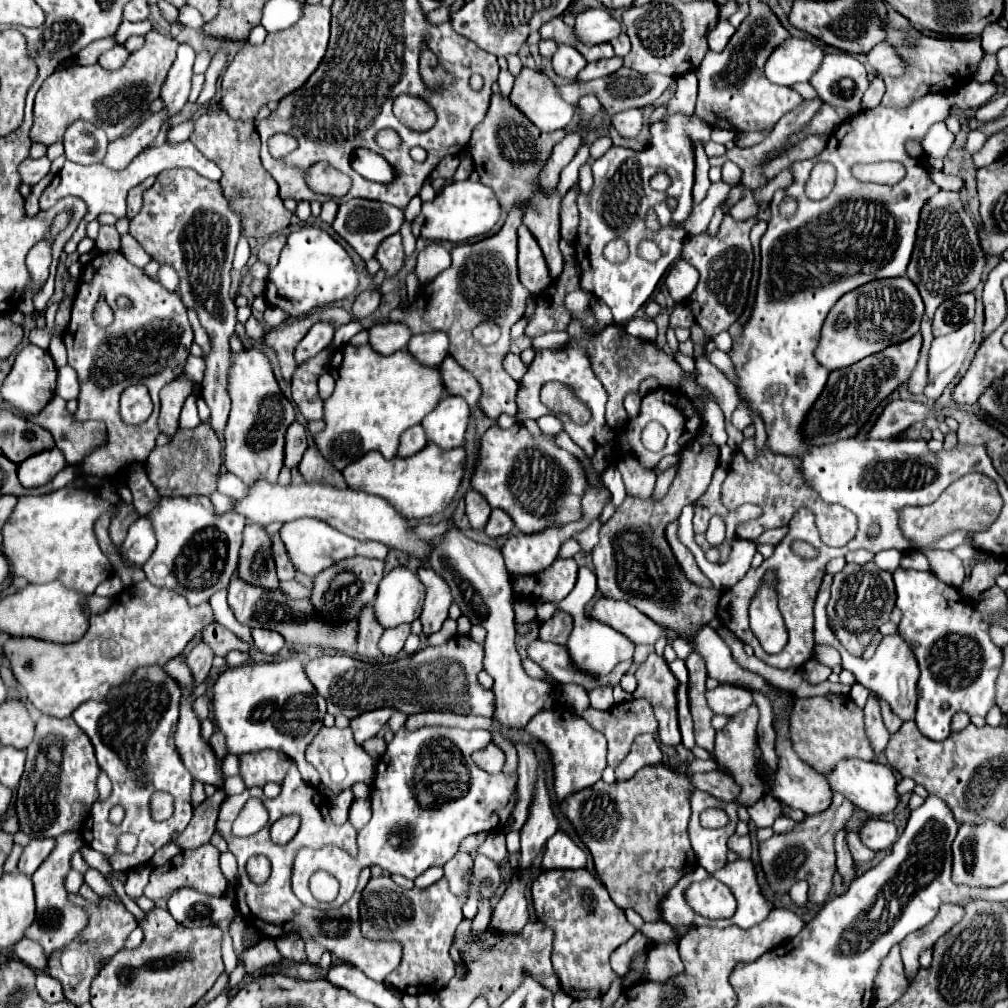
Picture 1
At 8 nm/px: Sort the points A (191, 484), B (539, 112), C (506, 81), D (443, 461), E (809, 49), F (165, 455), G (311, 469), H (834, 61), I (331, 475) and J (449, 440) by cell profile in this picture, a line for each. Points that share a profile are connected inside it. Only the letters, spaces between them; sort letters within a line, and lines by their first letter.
A F
B
C
D
E
G I
H
J

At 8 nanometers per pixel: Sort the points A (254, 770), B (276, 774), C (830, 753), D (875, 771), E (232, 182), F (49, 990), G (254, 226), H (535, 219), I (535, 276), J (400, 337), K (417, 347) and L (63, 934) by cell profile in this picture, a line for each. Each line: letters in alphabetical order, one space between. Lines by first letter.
A B
C
D
E G
F
H
I
J
K
L

